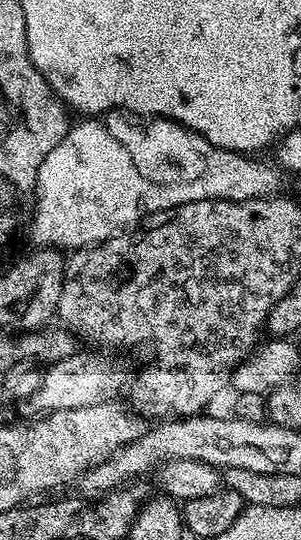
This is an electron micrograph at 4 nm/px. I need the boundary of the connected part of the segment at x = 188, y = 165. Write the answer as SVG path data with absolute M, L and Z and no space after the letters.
M171 118L129 126L122 130L120 140L100 119L79 121L38 169L37 212L29 226L38 247L86 249L138 225L150 214L173 211L197 200L244 202L282 191L285 174L278 165L219 149Z

